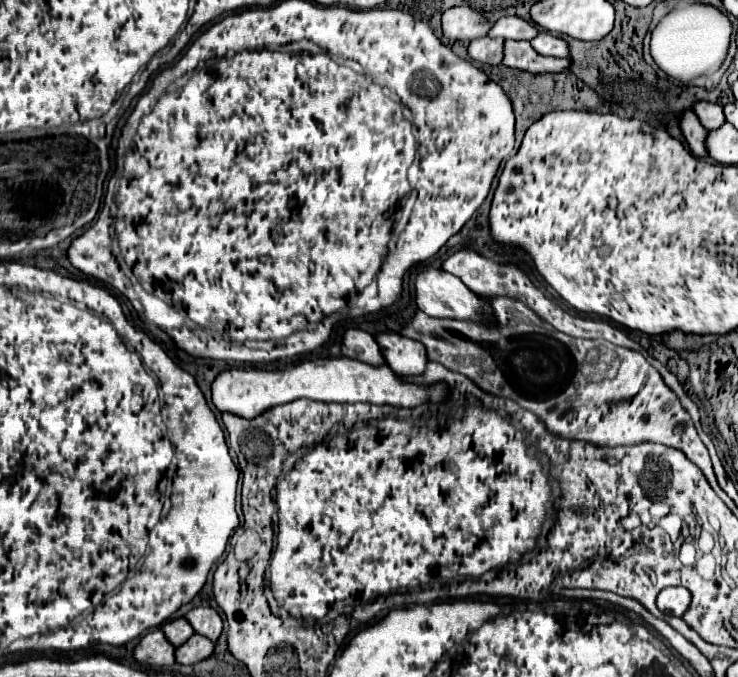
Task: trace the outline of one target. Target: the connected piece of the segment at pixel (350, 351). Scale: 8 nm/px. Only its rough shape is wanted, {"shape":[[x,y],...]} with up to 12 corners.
{"shape":[[364,330],[344,332],[346,358],[386,364],[376,338]]}

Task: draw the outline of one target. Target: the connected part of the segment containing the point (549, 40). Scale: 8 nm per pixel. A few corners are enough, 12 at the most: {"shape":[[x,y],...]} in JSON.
{"shape":[[540,32],[530,42],[538,54],[566,58],[570,46],[560,36]]}

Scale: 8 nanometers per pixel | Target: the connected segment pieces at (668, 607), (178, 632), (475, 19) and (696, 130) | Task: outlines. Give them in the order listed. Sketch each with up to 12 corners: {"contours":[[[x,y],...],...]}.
{"contours":[[[682,586],[664,588],[656,606],[682,616],[692,602],[690,590]],[[186,618],[162,626],[176,648],[194,634]],[[468,6],[442,14],[450,40],[484,38],[492,24]],[[684,110],[680,130],[694,156],[706,154],[706,130],[692,110]]]}

